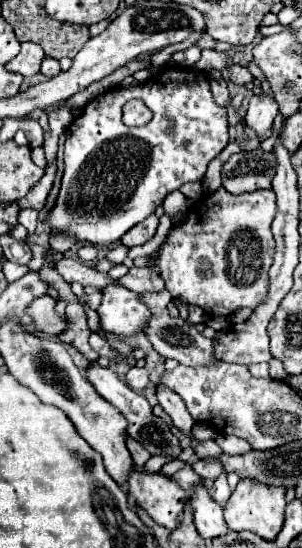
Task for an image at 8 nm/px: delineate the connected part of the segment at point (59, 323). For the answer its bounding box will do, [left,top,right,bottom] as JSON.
[27,296,69,336]

